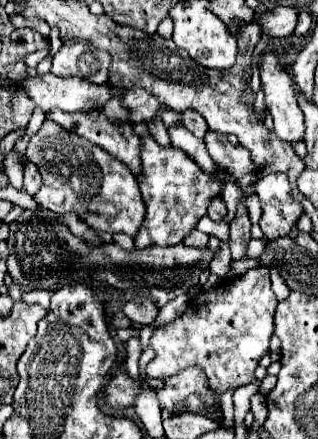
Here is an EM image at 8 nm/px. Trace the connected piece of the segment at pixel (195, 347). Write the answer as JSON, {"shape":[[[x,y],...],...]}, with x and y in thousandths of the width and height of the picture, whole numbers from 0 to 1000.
{"shape":[[[811,608],[811,613],[780,613],[767,626],[736,631],[736,636],[711,636],[704,645],[692,645],[686,654],[660,658],[660,663],[629,663],[616,677],[597,681],[591,704],[579,708],[572,722],[560,722],[541,736],[522,736],[509,745],[497,745],[478,759],[472,772],[472,790],[484,795],[484,818],[465,827],[459,850],[465,859],[541,859],[560,854],[566,845],[579,845],[585,836],[629,836],[642,845],[642,854],[654,859],[654,882],[673,895],[673,927],[648,927],[635,918],[635,904],[623,895],[591,900],[572,913],[572,927],[591,941],[610,945],[642,945],[660,954],[698,950],[698,918],[692,904],[711,891],[736,891],[761,877],[792,872],[799,859],[799,841],[811,836],[811,822],[843,809],[843,790],[849,790],[849,768],[862,759],[862,708],[868,708],[874,681],[849,658],[849,631],[843,631],[843,613],[836,608]]]}

